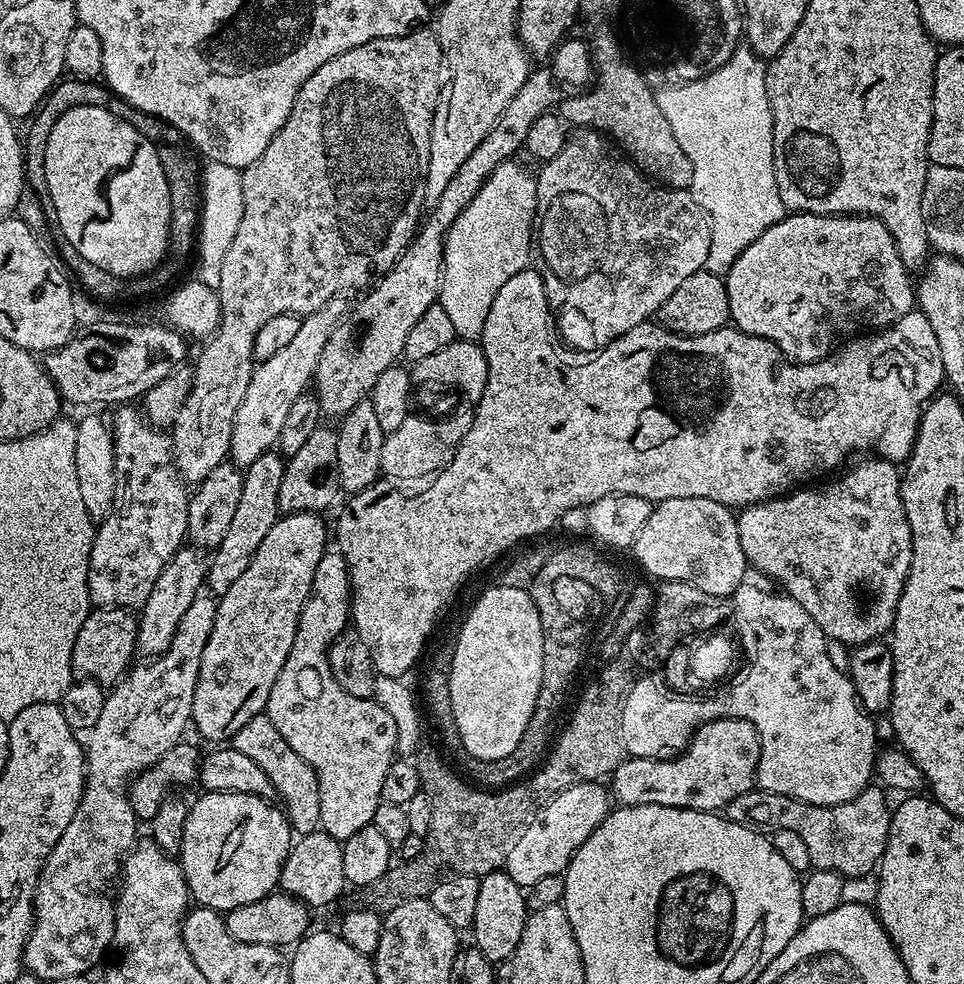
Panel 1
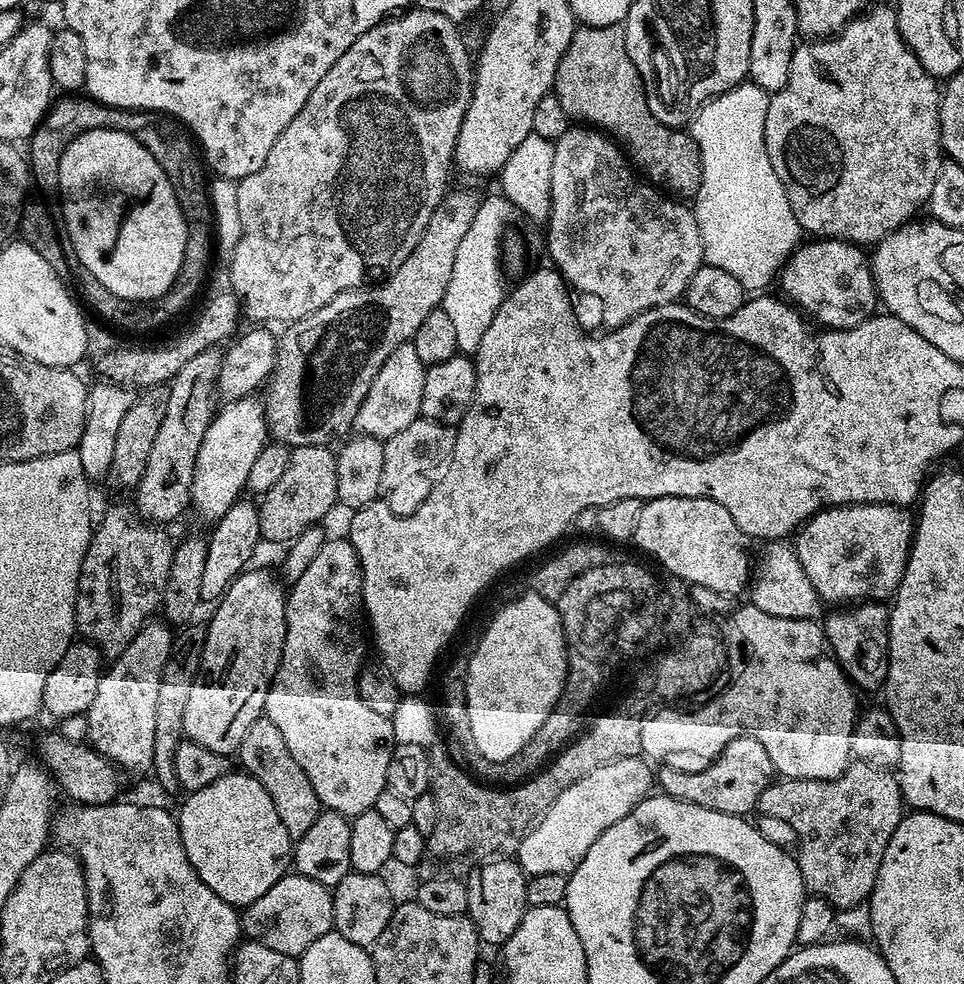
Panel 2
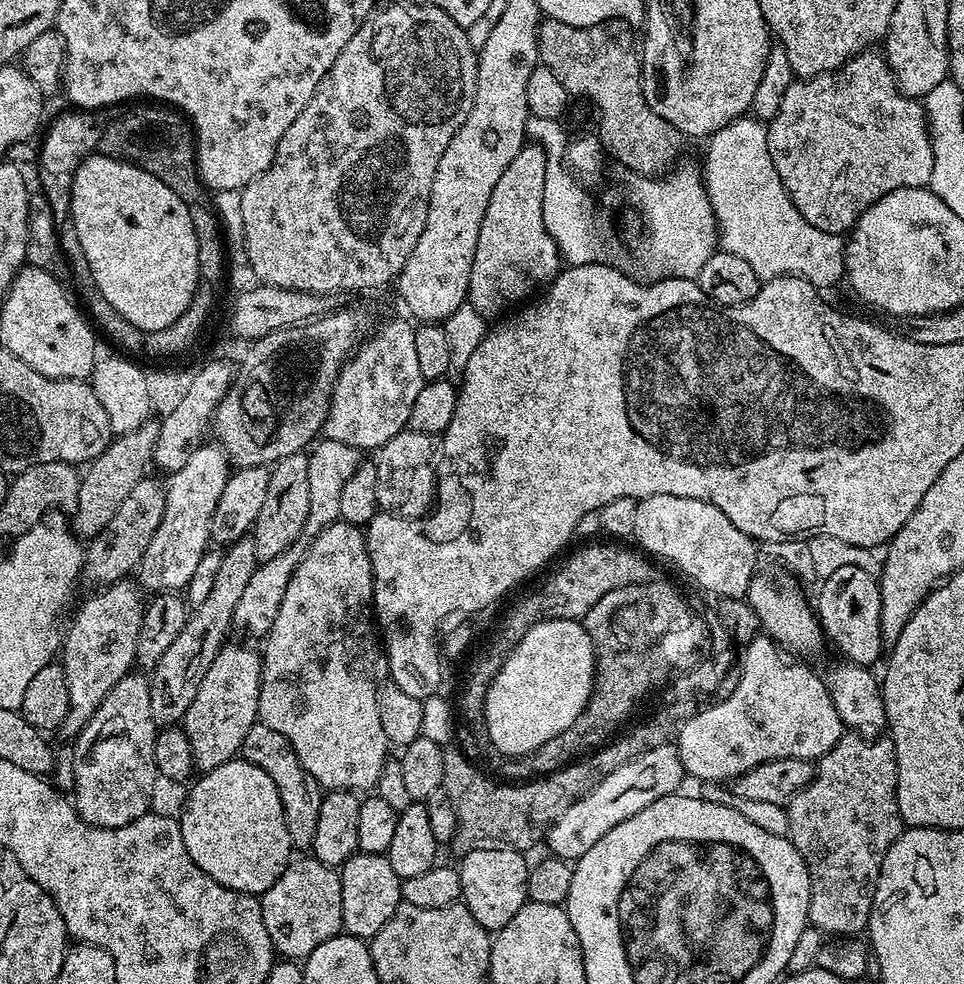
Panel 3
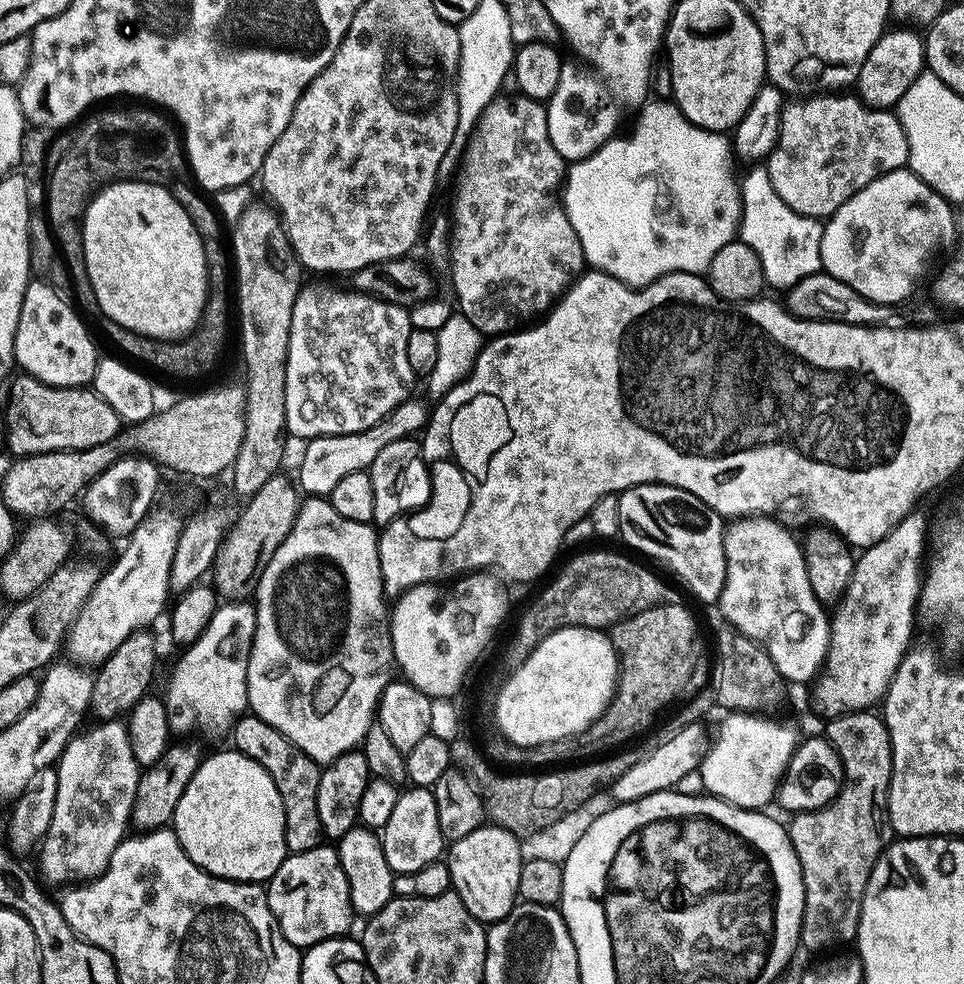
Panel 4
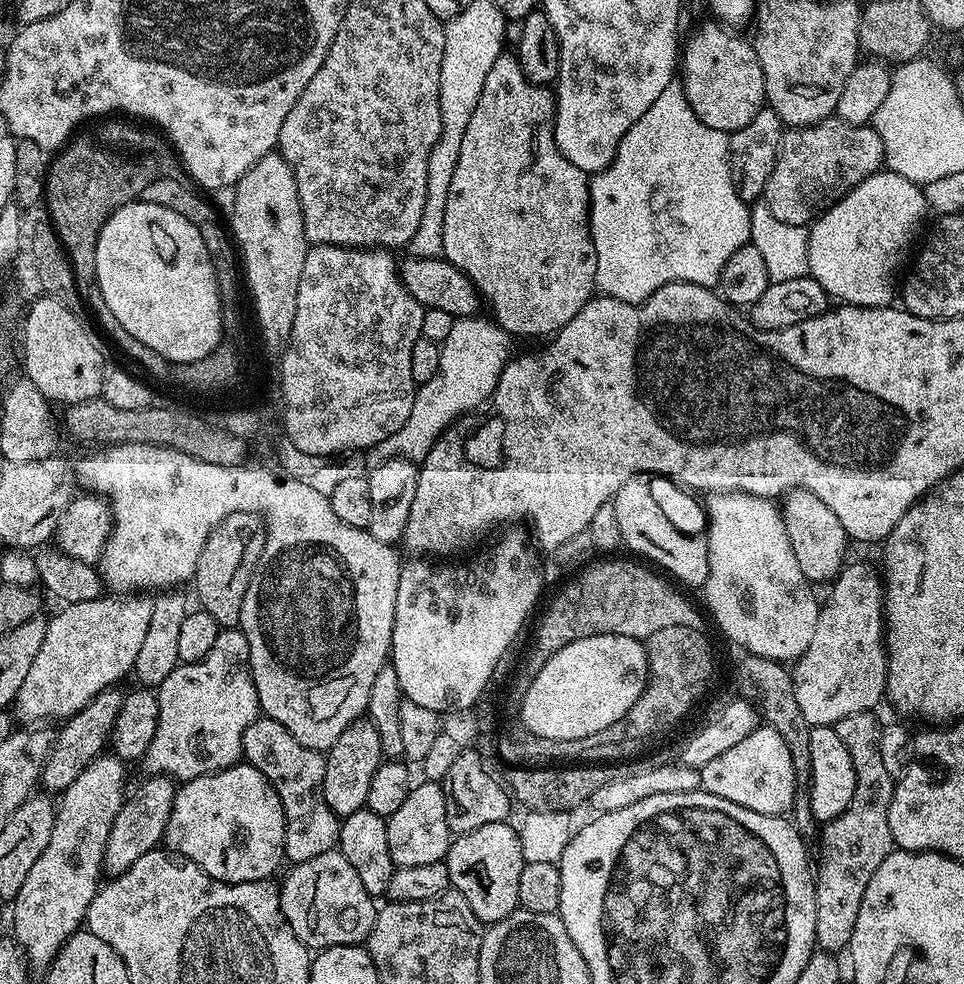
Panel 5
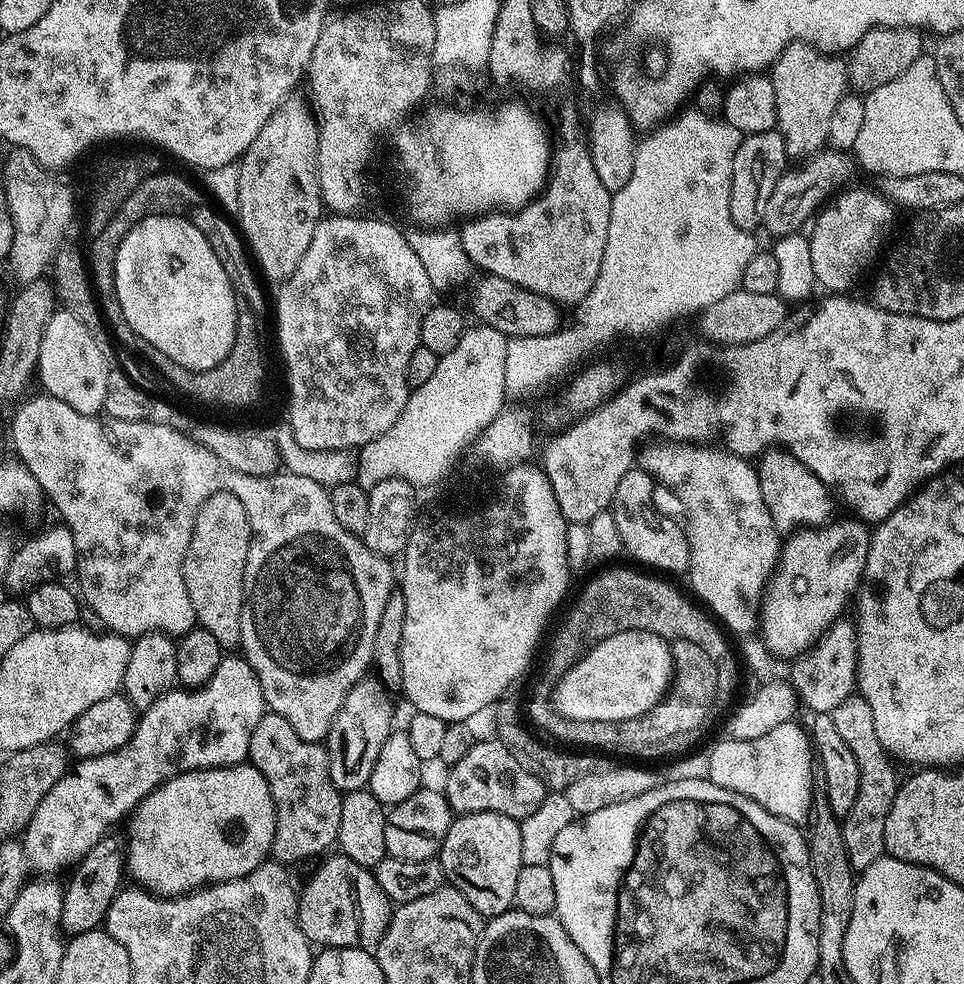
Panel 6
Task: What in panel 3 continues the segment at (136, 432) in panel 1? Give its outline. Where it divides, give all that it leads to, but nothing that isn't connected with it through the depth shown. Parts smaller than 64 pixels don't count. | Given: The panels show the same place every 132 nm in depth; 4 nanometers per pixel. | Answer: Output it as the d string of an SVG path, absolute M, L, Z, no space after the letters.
M125 578L93 591L80 604L72 625L62 636L62 667L66 674L68 713L62 732L69 738L79 736L86 722L98 710L109 690L136 664L138 634L144 621L146 604L140 601L141 589Z

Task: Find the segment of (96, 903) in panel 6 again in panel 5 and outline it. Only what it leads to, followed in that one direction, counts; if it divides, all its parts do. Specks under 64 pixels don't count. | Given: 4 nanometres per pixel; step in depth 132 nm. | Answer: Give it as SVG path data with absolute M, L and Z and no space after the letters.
M148 774L136 789L125 795L122 806L110 826L104 847L103 871L109 877L120 876L142 854L157 851L158 845L164 839L164 831L170 818L172 803L176 797L177 785L169 777L159 774Z

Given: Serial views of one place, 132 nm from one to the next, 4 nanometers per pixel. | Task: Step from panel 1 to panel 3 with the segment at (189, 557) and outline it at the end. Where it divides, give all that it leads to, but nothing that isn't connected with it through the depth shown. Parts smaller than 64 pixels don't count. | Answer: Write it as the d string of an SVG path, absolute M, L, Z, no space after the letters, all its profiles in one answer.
M129 671L94 710L79 736L75 737L76 749L72 752L72 772L76 775L76 796L74 803L81 820L97 824L100 828L126 826L138 818L149 815L150 809L144 804L144 740L156 740L158 727L150 708L149 677L139 671Z

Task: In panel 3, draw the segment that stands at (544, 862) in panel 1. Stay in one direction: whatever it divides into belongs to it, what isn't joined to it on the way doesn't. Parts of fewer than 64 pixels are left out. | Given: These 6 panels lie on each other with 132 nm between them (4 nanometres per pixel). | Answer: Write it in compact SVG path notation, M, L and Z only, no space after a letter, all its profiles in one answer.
M671 743L646 750L606 774L587 794L568 805L562 815L548 827L547 851L569 862L579 860L598 838L618 826L618 822L626 822L626 818L638 814L638 810L658 802L664 796L673 795L683 780L686 780L686 773L680 761L680 753Z

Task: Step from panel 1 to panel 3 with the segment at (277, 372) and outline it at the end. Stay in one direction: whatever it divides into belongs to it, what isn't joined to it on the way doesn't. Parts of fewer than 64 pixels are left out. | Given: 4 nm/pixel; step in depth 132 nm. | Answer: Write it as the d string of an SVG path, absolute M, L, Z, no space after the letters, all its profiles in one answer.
M209 442L196 448L182 469L170 477L166 486L162 522L150 538L138 565L139 585L152 594L163 591L181 591L188 585L195 567L207 551L211 537L211 523L222 489L230 475L230 461L223 448Z

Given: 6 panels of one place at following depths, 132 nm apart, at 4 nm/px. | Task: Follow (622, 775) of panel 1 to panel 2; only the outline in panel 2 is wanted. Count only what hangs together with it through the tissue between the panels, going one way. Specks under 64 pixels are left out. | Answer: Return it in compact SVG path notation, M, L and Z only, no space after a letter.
M739 736L734 738L718 754L718 758L706 770L683 772L661 767L658 772L658 788L661 793L675 800L690 802L706 810L718 810L722 814L747 817L756 812L758 798L762 790L770 786L774 779L774 769L770 754L758 742L758 738Z

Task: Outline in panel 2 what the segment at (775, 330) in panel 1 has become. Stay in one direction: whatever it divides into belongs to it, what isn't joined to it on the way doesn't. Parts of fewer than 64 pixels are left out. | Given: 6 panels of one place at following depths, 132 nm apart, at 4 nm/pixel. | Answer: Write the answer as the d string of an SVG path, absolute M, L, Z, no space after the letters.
M812 238L809 241L797 247L778 273L783 299L821 329L857 328L878 308L876 283L865 249L849 240Z

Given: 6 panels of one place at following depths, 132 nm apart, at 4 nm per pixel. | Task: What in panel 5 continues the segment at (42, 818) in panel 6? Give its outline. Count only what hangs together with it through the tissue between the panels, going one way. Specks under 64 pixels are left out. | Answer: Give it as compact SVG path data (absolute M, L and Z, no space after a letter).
M228 626L220 631L218 638L214 638L214 646L210 646L210 654L206 654L206 658L202 658L193 664L176 665L176 669L172 671L165 680L155 689L157 700L157 729L154 730L153 740L149 744L142 757L142 765L144 764L144 772L148 774L159 774L171 778L176 782L187 782L198 778L199 776L208 776L212 772L221 772L224 768L231 768L233 764L241 759L242 753L240 747L242 746L242 734L246 730L246 726L250 726L250 722L254 722L261 715L262 709L260 706L260 699L256 693L256 687L252 681L252 670L248 666L248 643L244 637L243 632L239 627Z

